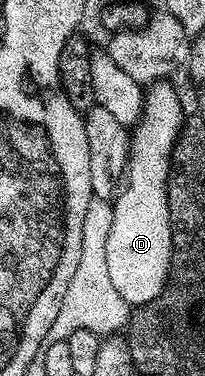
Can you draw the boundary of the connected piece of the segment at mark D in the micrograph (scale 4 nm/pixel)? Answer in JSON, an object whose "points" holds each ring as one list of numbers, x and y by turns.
{"points":[[160,82,144,93,144,112,130,132,126,187,112,204,114,222,110,225,110,238,106,242,106,270,114,290,118,290,130,306,158,298,168,281,168,273,172,271,168,161,171,161,172,147,180,133,180,125,186,119,186,111,179,98,172,96,170,85]]}

